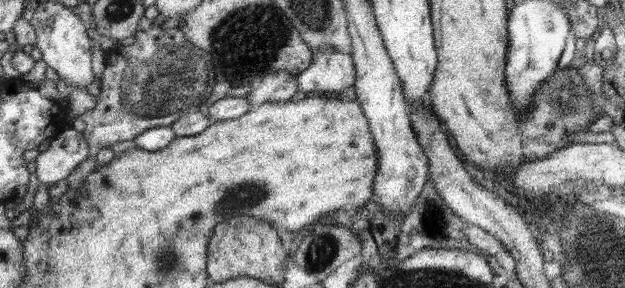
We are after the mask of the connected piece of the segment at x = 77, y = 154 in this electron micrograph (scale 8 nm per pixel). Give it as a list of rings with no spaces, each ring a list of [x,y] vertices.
[[[72,127],[54,135],[47,150],[35,158],[37,179],[47,187],[68,177],[88,158],[88,140]]]

